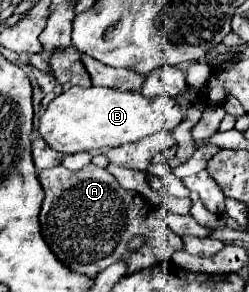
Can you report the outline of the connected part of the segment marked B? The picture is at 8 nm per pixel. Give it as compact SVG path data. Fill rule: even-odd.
M72 87L58 95L40 117L40 135L42 139L62 153L80 153L92 149L106 149L106 147L120 147L124 143L138 143L144 137L150 137L158 131L172 131L184 119L182 107L176 97L144 97L140 91L118 91L112 87Z

